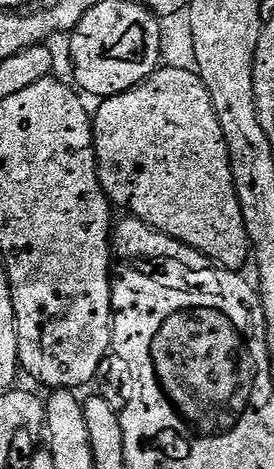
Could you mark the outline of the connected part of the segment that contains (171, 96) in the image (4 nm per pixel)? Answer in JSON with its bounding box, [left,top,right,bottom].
[92,66,252,272]

